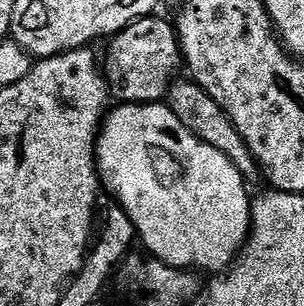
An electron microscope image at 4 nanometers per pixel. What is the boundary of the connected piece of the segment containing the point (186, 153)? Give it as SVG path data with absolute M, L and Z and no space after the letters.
M121 103L116 107L120 108L113 107L103 117L97 135L96 167L101 185L116 195L115 203L124 209L130 222L134 222L139 243L144 243L149 248L145 249L155 259L172 268L211 274L220 274L231 268L252 227L254 200L248 197L249 181L245 180L238 166L226 158L226 154L190 134L190 130L178 122L167 103Z

